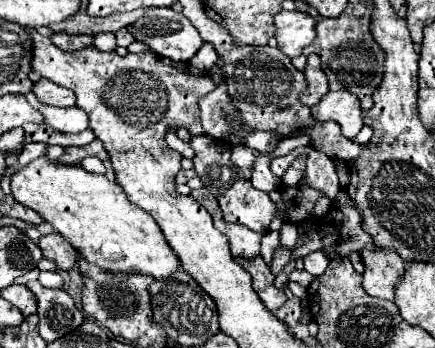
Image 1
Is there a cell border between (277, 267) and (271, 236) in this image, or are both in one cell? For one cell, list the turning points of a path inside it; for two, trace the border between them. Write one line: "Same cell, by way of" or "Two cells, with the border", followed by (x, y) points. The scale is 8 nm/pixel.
Two cells, with the border (270, 266), (272, 263), (272, 259), (274, 258), (274, 251), (281, 246)

